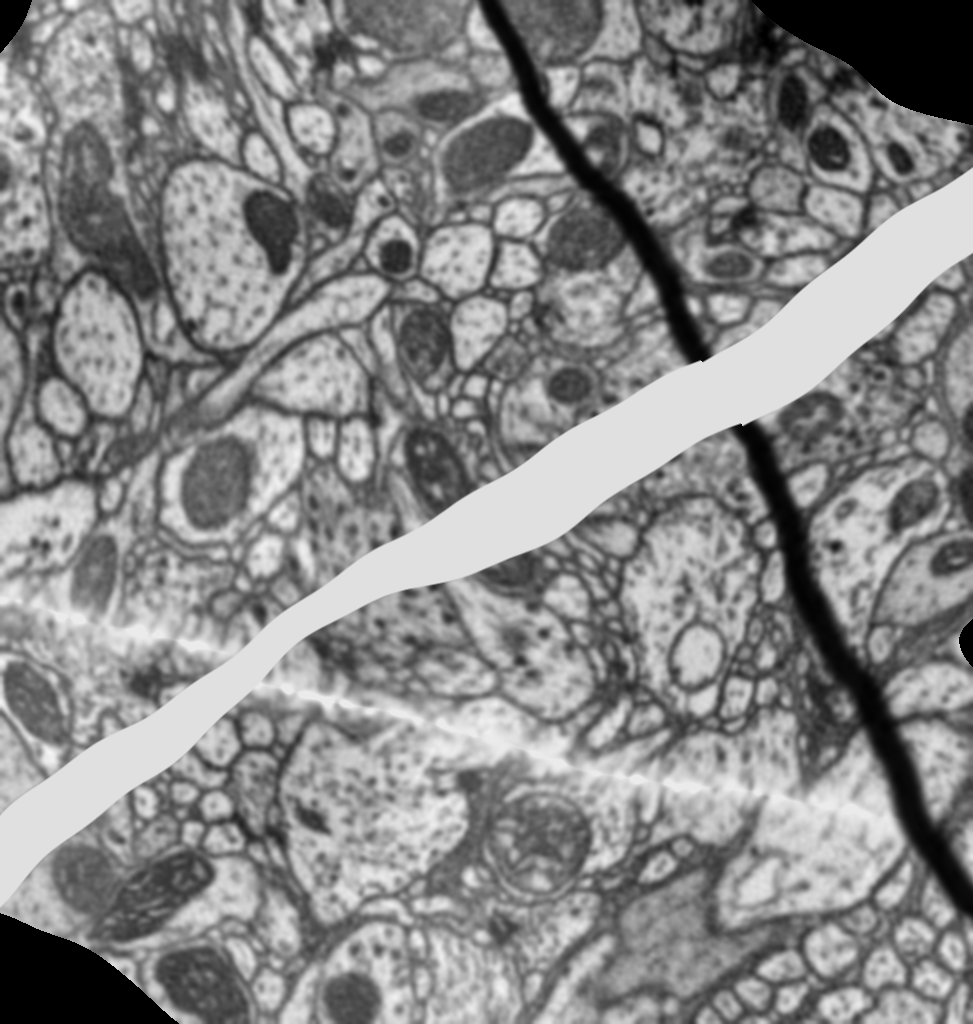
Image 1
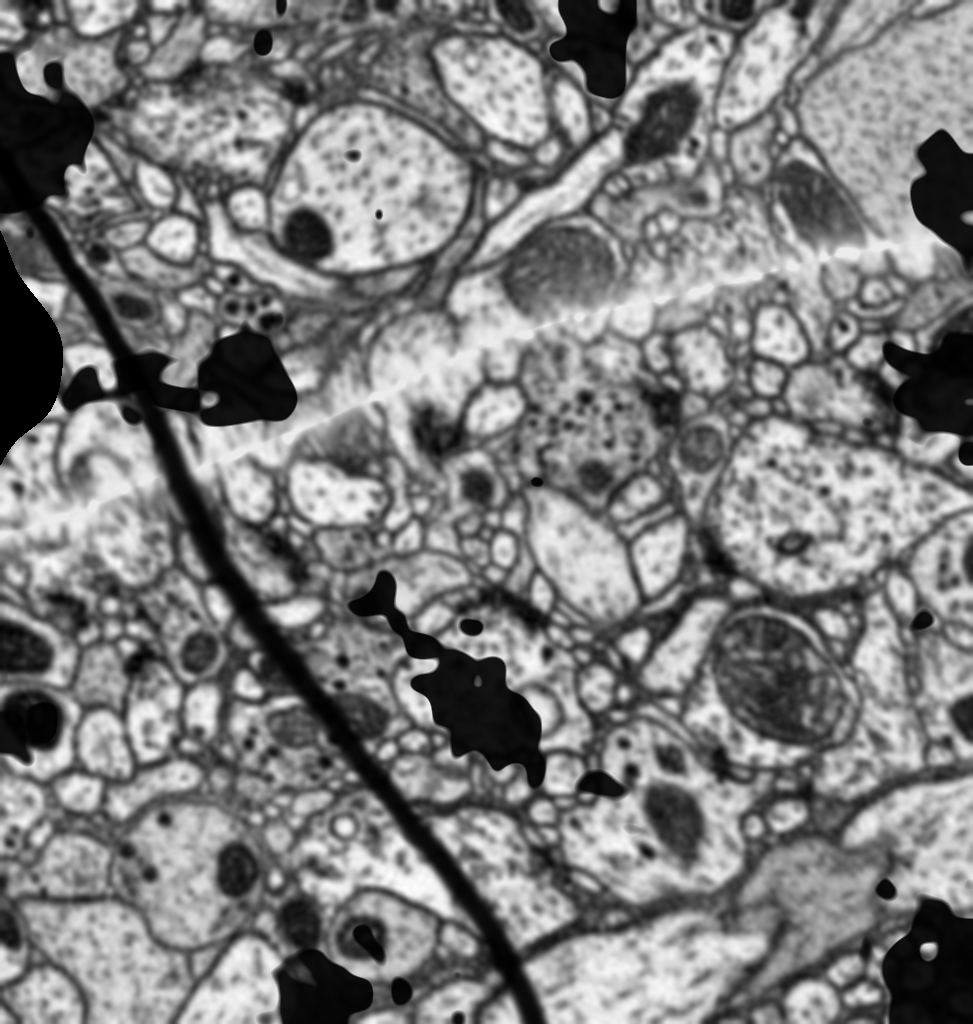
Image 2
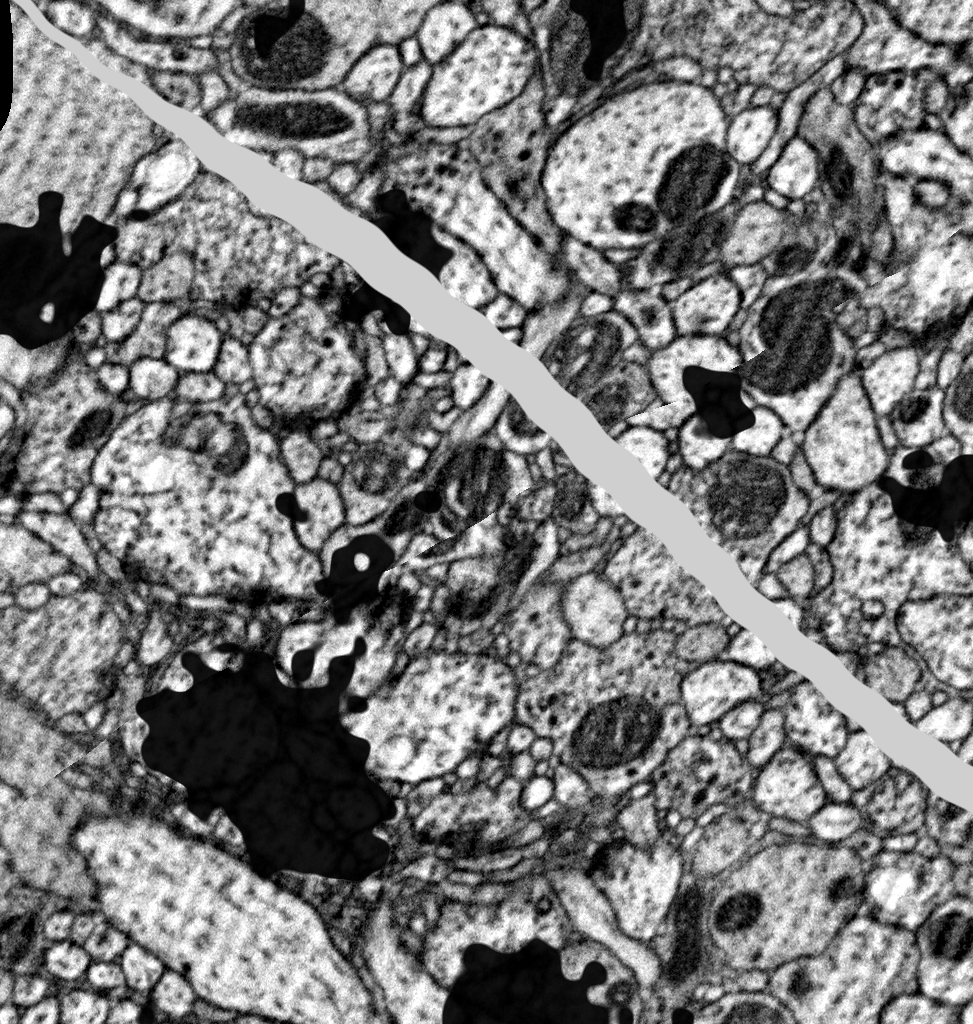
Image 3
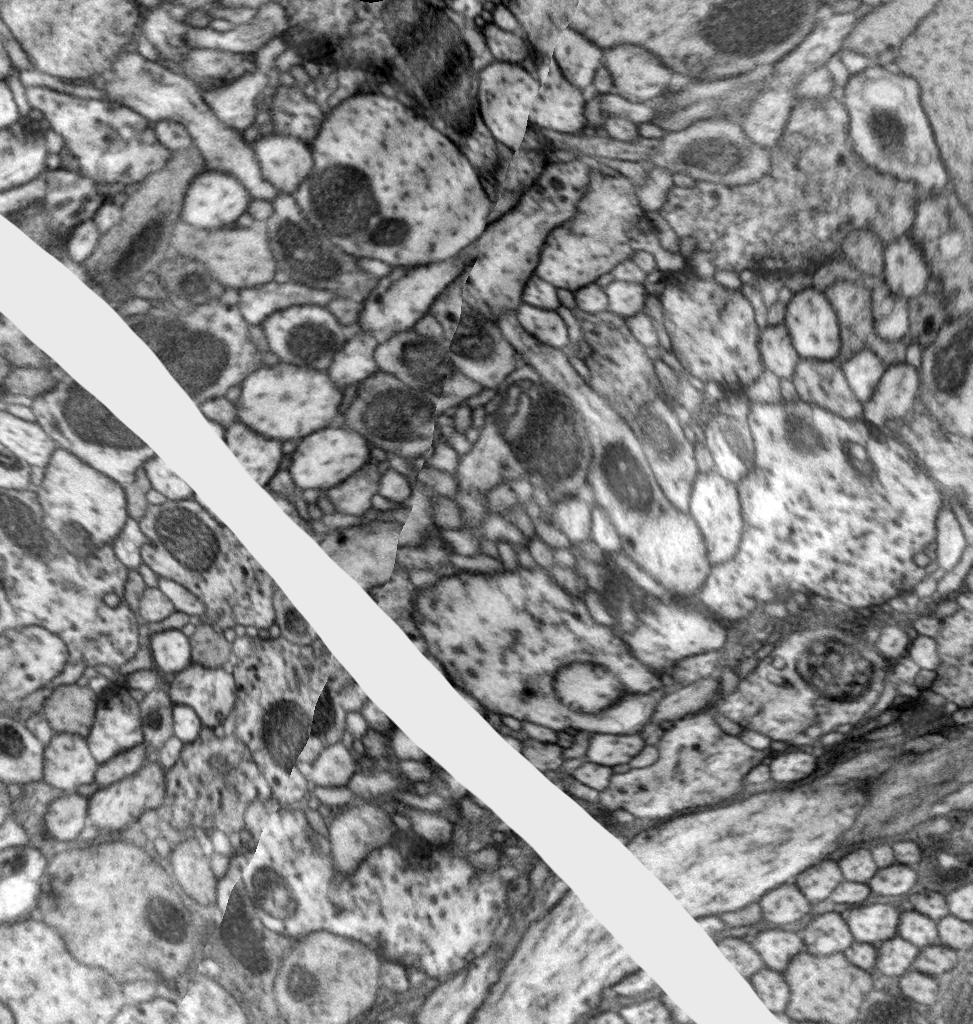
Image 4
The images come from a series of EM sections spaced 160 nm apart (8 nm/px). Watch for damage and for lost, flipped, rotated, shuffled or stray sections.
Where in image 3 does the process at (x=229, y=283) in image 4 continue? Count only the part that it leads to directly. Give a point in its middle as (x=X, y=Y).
(x=758, y=228)

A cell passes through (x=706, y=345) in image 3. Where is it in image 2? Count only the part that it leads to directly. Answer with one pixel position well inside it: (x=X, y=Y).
(x=229, y=432)

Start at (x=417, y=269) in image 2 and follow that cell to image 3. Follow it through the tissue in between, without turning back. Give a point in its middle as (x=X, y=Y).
(x=749, y=279)

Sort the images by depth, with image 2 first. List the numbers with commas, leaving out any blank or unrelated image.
2, 1, 4, 3

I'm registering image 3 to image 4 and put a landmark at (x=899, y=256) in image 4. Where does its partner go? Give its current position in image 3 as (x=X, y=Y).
(x=124, y=286)

